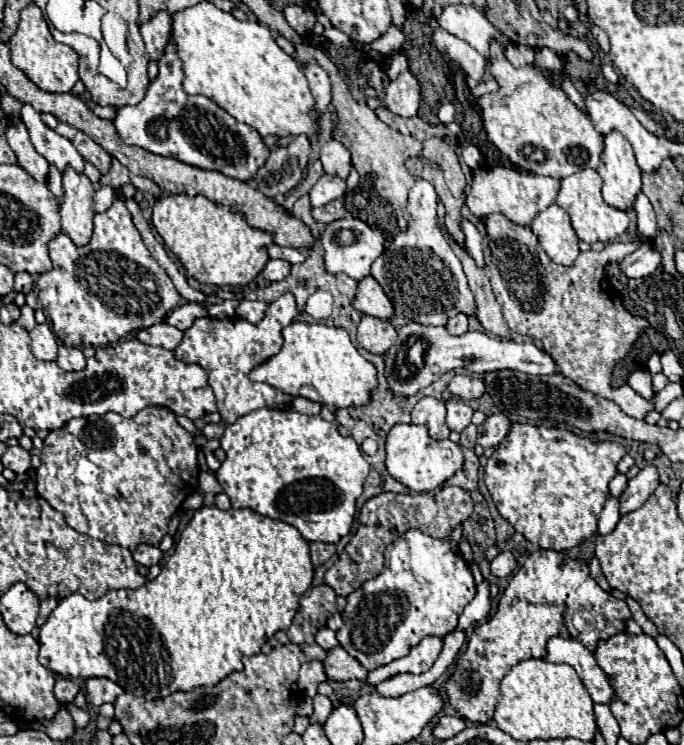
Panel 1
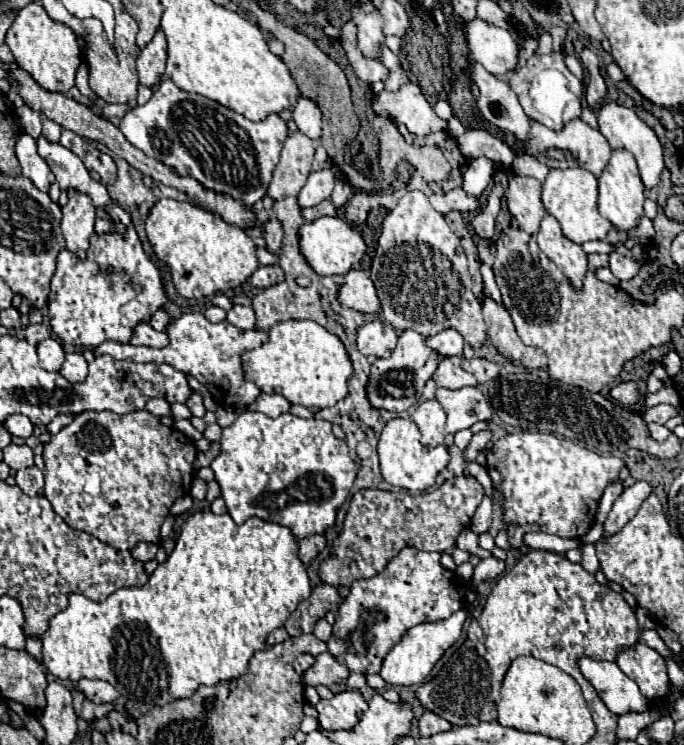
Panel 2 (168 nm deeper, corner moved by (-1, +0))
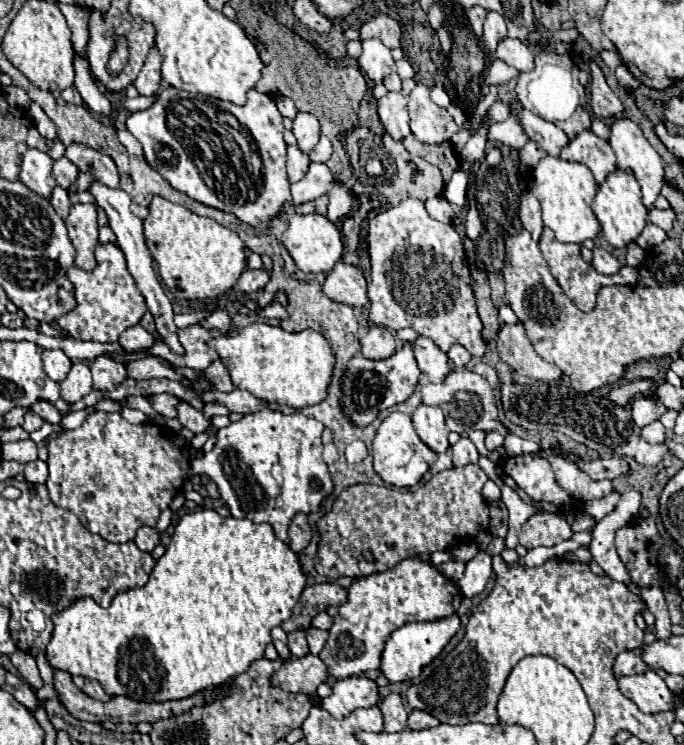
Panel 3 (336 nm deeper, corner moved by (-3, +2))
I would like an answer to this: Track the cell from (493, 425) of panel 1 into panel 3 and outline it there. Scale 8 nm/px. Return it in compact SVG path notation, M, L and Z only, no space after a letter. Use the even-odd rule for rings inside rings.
M462 437L458 443L454 443L452 447L452 461L454 467L464 467L468 463L478 463L478 451L474 447L474 443L466 437Z

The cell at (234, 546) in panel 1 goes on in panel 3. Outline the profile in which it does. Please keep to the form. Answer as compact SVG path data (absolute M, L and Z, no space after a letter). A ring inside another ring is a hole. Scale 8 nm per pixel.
M202 509L194 513L186 513L180 523L176 525L172 533L172 541L166 547L166 553L156 561L154 571L150 573L150 581L144 587L130 589L124 593L118 593L110 607L100 607L94 599L80 599L72 607L64 609L62 613L56 613L52 617L54 621L54 633L52 641L46 647L46 659L54 669L68 671L70 675L82 675L86 679L96 679L104 687L104 691L114 697L114 695L124 695L134 701L172 701L172 699L184 699L194 693L200 693L204 689L212 689L218 685L224 685L226 681L234 679L236 675L242 675L248 671L250 663L258 661L264 657L266 645L272 641L270 629L276 625L282 625L286 619L290 619L292 607L300 599L300 593L306 587L306 577L300 569L298 555L284 543L280 541L272 527L268 523L252 523L250 519L234 519L234 517L220 517L214 509Z

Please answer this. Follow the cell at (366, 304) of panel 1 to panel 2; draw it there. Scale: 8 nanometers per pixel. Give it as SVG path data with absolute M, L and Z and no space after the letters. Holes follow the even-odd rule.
M352 269L346 273L346 283L338 291L338 301L344 307L356 309L360 313L378 313L380 301L370 277L362 269Z

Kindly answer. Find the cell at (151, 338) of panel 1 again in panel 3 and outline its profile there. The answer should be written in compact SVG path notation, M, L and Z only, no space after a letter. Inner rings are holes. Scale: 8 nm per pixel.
M136 325L136 327L130 327L128 331L124 331L124 335L120 335L118 343L126 351L140 351L140 349L152 347L154 335L150 335L146 329L142 329L140 325Z

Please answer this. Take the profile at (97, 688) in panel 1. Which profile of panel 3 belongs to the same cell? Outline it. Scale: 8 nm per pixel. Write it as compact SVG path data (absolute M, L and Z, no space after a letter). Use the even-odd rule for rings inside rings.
M72 677L72 681L76 683L76 687L80 691L84 691L88 697L96 699L96 701L108 701L110 697L104 693L104 689L100 687L100 683L92 681L92 679L86 679L86 677Z

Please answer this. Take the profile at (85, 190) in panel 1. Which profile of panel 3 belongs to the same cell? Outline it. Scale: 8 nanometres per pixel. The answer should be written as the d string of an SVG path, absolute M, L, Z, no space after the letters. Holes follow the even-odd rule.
M72 205L66 219L68 237L76 249L76 267L92 271L96 267L94 247L98 245L98 223L94 205Z

